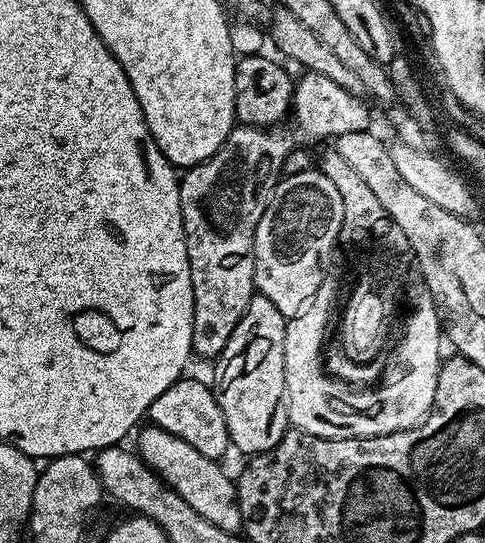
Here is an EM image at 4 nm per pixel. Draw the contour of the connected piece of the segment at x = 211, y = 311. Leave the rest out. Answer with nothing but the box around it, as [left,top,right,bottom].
[178,125,296,359]

